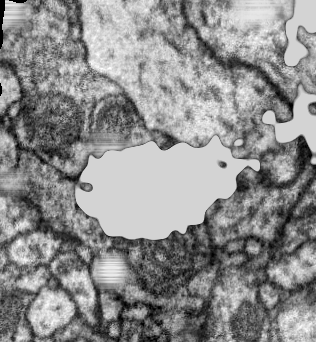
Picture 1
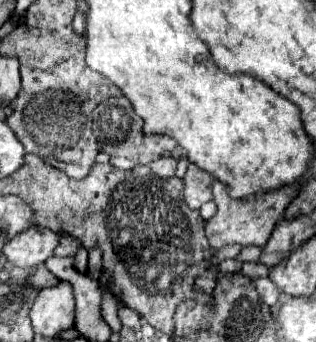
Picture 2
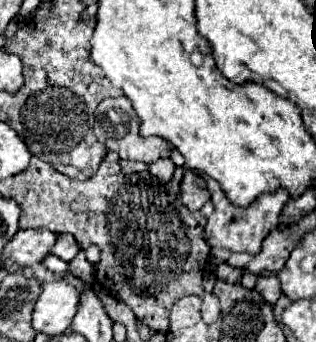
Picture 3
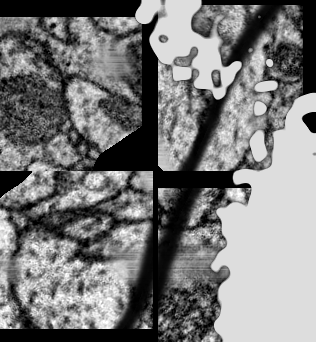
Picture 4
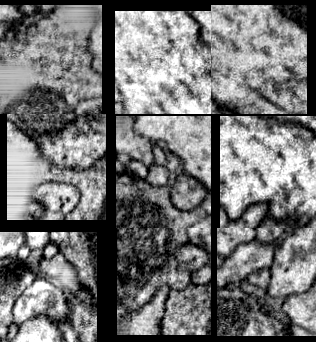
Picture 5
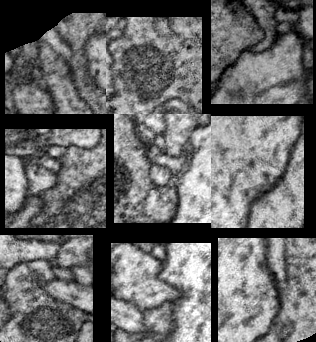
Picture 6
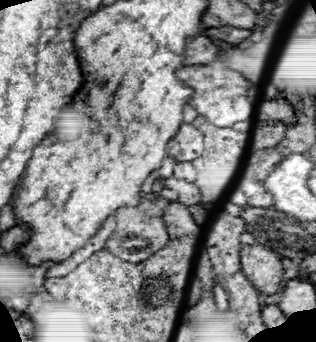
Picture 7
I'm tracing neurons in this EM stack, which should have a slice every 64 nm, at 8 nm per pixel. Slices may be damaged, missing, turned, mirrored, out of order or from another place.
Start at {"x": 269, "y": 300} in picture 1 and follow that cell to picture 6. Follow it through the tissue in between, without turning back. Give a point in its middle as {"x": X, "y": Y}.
{"x": 121, "y": 340}

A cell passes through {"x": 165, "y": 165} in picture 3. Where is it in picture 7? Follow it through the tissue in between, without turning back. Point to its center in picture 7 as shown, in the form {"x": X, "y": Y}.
{"x": 185, "y": 170}

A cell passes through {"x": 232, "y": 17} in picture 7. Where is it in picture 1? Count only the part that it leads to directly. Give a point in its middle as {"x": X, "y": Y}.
{"x": 314, "y": 258}

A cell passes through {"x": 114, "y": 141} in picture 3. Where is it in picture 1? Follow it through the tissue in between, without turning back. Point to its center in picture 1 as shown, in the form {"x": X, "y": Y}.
{"x": 117, "y": 132}

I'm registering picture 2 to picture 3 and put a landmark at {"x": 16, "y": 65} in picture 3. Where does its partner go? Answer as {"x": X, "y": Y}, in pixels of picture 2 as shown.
{"x": 16, "y": 65}

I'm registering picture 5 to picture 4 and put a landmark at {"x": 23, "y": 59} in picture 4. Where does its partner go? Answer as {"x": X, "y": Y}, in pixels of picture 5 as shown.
{"x": 71, "y": 149}

